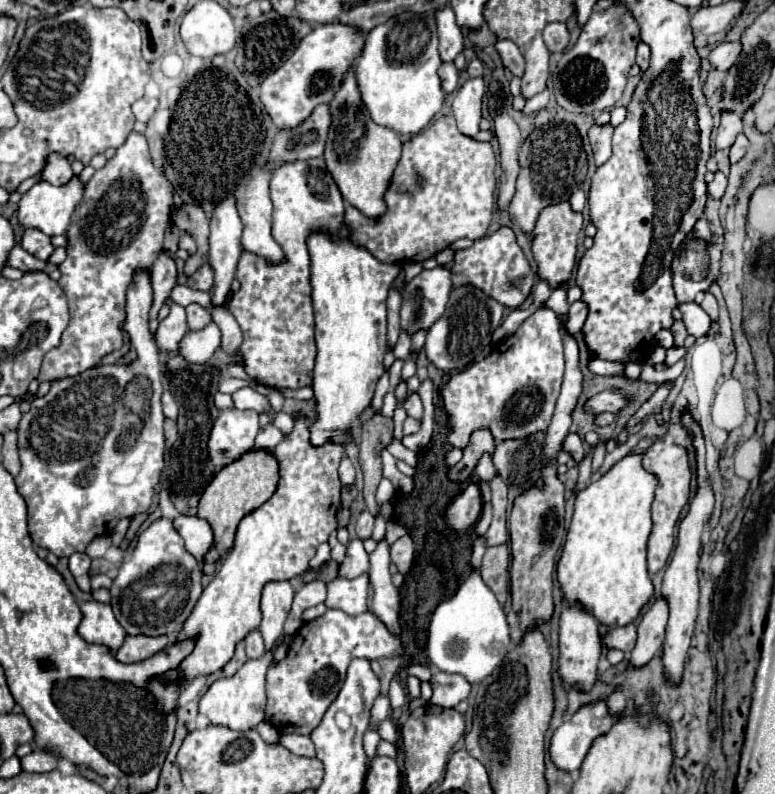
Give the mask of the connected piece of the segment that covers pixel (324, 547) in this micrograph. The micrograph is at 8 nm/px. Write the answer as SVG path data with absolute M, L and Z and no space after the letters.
M323 542L323 544L317 548L317 554L315 554L313 560L309 562L309 566L311 566L313 570L319 570L327 560L329 560L329 544Z

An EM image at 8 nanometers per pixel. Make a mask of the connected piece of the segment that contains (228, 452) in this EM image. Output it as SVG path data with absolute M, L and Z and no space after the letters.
M221 410L209 436L209 458L217 468L231 464L235 458L253 448L259 432L255 410Z

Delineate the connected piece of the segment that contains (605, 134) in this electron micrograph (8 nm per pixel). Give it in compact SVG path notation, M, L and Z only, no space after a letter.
M605 124L605 126L591 126L589 130L589 140L591 140L591 146L593 146L593 154L595 154L595 164L601 166L609 160L611 156L611 136L613 136L613 126L611 124Z

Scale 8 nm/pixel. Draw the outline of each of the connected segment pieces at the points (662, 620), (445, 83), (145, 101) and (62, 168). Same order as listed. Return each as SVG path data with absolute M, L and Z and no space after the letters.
M659 596L651 604L651 608L645 612L641 624L637 626L639 638L637 638L637 644L635 644L631 658L629 658L629 662L633 666L647 664L661 650L667 618L669 618L669 604L663 596Z
M445 62L439 68L439 78L441 78L441 88L443 88L445 94L451 94L459 84L459 74L457 74L457 70L451 62Z
M141 98L141 100L137 100L135 104L133 104L133 114L135 114L135 118L137 120L141 120L141 122L147 122L151 116L153 116L153 112L157 110L157 100L155 98Z
M51 152L45 160L45 166L39 172L39 176L49 184L63 184L63 182L71 180L73 170L71 170L71 164L65 156L61 156L59 152Z

